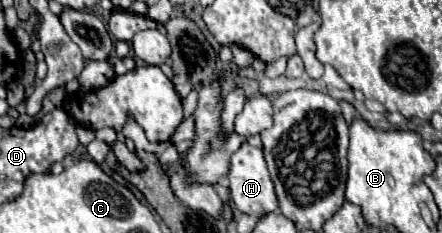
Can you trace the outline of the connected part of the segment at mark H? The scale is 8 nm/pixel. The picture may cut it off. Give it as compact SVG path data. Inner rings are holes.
M244 143L232 155L232 167L230 167L228 179L230 179L230 201L242 213L254 215L254 217L262 217L266 213L276 213L278 211L278 197L276 197L274 183L272 183L272 177L268 173L262 149L252 147L250 143Z

